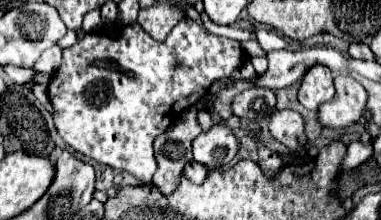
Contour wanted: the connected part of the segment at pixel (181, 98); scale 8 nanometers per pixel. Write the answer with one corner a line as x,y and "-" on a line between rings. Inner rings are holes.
192,19
180,21
164,43
154,41
146,31
142,31
142,27
138,27
138,23
122,27
118,39
110,39
102,33
86,33
82,41
64,49
62,65
48,85
48,97
54,107
54,125
60,137
76,153
86,155
100,165
128,171
140,179
142,185
150,185
156,171
152,149
156,135
166,131
182,111
202,99
214,81
230,77
230,73
242,65
242,59
244,53
238,41
210,35

